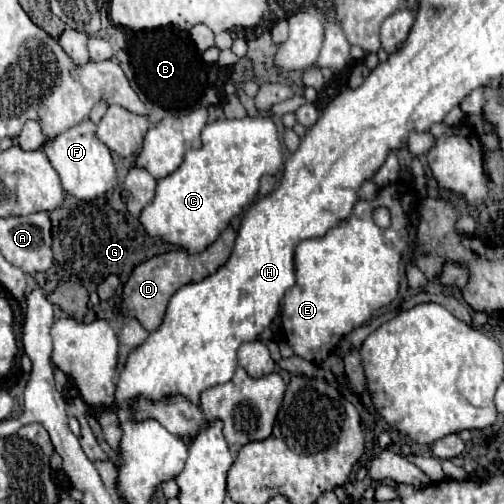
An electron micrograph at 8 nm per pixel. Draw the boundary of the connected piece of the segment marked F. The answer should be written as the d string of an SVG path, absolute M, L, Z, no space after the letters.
M84 120L68 128L64 134L58 134L56 138L48 138L42 150L58 172L62 188L78 200L92 200L116 184L116 166L112 154L108 146L98 140L96 124L92 120Z

